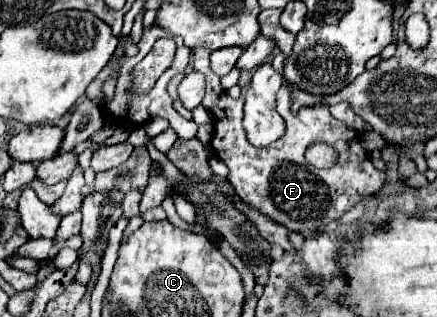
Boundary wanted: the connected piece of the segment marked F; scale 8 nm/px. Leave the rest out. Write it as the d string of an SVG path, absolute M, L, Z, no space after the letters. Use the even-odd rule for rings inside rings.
M195 47L191 49L191 53L193 67L201 71L207 81L207 95L203 99L203 105L211 111L215 121L211 147L215 155L229 167L227 179L237 189L237 195L243 201L249 201L249 205L257 205L257 209L269 213L273 221L281 221L281 225L285 225L289 231L311 233L323 229L325 223L345 215L359 201L359 197L367 197L369 193L377 193L377 189L381 189L381 185L385 183L385 173L375 169L367 157L359 161L359 153L367 151L361 147L359 141L353 139L357 137L357 133L329 113L327 101L321 101L315 107L301 107L297 113L293 113L293 97L287 85L281 85L281 89L277 91L277 109L287 123L285 137L263 149L253 147L243 131L244 99L231 99L227 91L221 89L219 77L209 67L209 49ZM313 141L325 141L333 145L339 151L339 163L331 169L315 169L307 165L305 149Z

